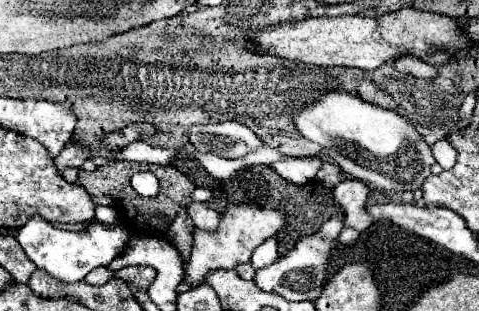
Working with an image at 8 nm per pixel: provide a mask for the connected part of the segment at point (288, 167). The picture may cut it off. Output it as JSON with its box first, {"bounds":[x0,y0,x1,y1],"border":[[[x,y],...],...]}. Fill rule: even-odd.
{"bounds":[273,156,323,184],"border":[[[319,156],[313,158],[285,158],[277,160],[273,168],[285,178],[295,184],[307,184],[307,180],[313,180],[317,170],[321,168],[323,160]]]}

